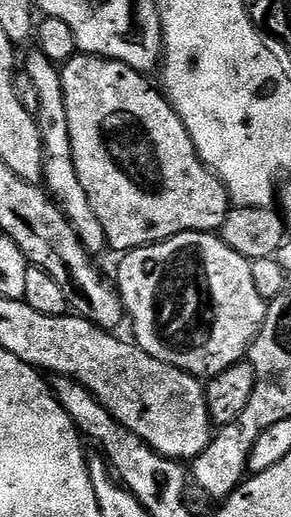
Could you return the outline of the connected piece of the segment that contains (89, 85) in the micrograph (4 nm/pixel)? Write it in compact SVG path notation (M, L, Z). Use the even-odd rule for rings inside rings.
M77 55L69 61L63 62L62 91L66 95L66 117L70 123L70 143L74 151L74 167L78 171L78 179L82 187L86 187L86 195L90 199L90 207L94 207L94 215L98 215L98 223L102 223L104 240L107 248L117 249L117 254L131 253L133 249L141 249L159 241L170 239L179 233L210 233L218 231L224 226L224 220L230 208L228 192L220 178L212 170L207 169L194 147L194 139L190 139L190 131L182 123L182 119L174 111L174 107L155 84L148 82L145 74L134 71L121 61L112 61L108 57L93 57L91 55Z

